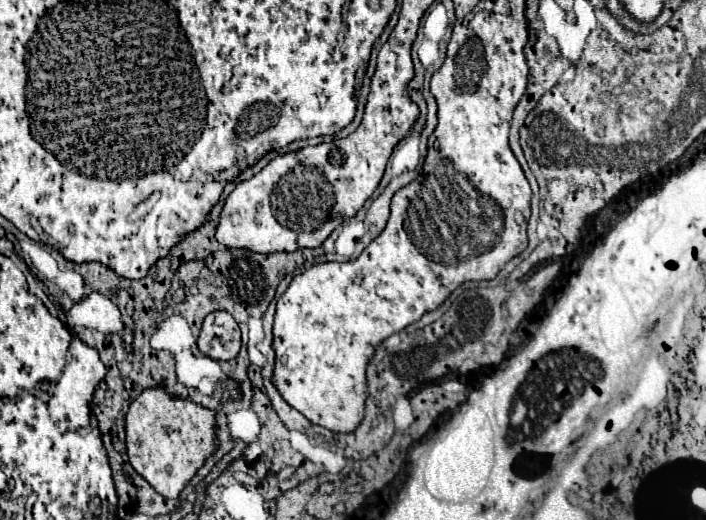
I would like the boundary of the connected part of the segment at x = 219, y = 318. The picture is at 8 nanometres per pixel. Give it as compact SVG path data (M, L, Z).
M228 311L210 313L198 337L200 353L210 353L216 361L234 359L240 351L240 329Z

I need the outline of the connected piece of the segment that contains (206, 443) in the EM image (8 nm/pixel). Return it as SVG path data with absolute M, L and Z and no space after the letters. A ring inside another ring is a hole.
M164 385L144 389L126 415L126 447L132 467L166 499L176 499L202 463L216 451L212 411L174 397Z

